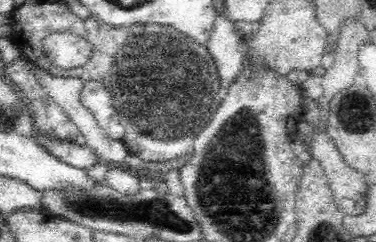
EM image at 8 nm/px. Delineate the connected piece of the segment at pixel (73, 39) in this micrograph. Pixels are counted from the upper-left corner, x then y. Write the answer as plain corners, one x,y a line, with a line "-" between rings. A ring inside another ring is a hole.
73,31
49,33
43,39
42,49
52,65
65,70
85,67
93,61
92,43
84,35

